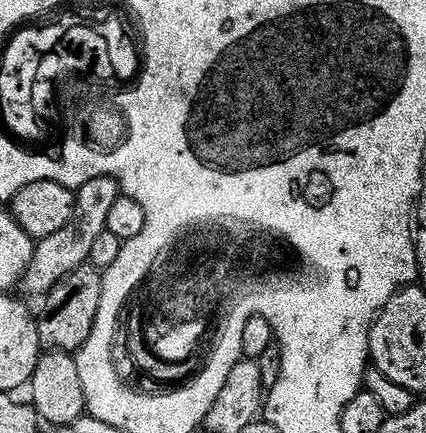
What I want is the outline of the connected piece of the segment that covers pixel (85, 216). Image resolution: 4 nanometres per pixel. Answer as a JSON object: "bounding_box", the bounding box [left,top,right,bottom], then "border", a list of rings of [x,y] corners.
{"bounding_box":[19,176,121,295],"border":[[[102,176],[85,180],[78,190],[76,212],[72,222],[59,229],[54,235],[43,238],[36,245],[36,254],[32,257],[30,267],[20,278],[19,288],[25,289],[28,293],[48,295],[56,280],[62,279],[68,273],[85,264],[88,248],[94,243],[98,234],[107,230],[110,207],[114,207],[114,203],[121,195],[120,182],[115,176]]]}

